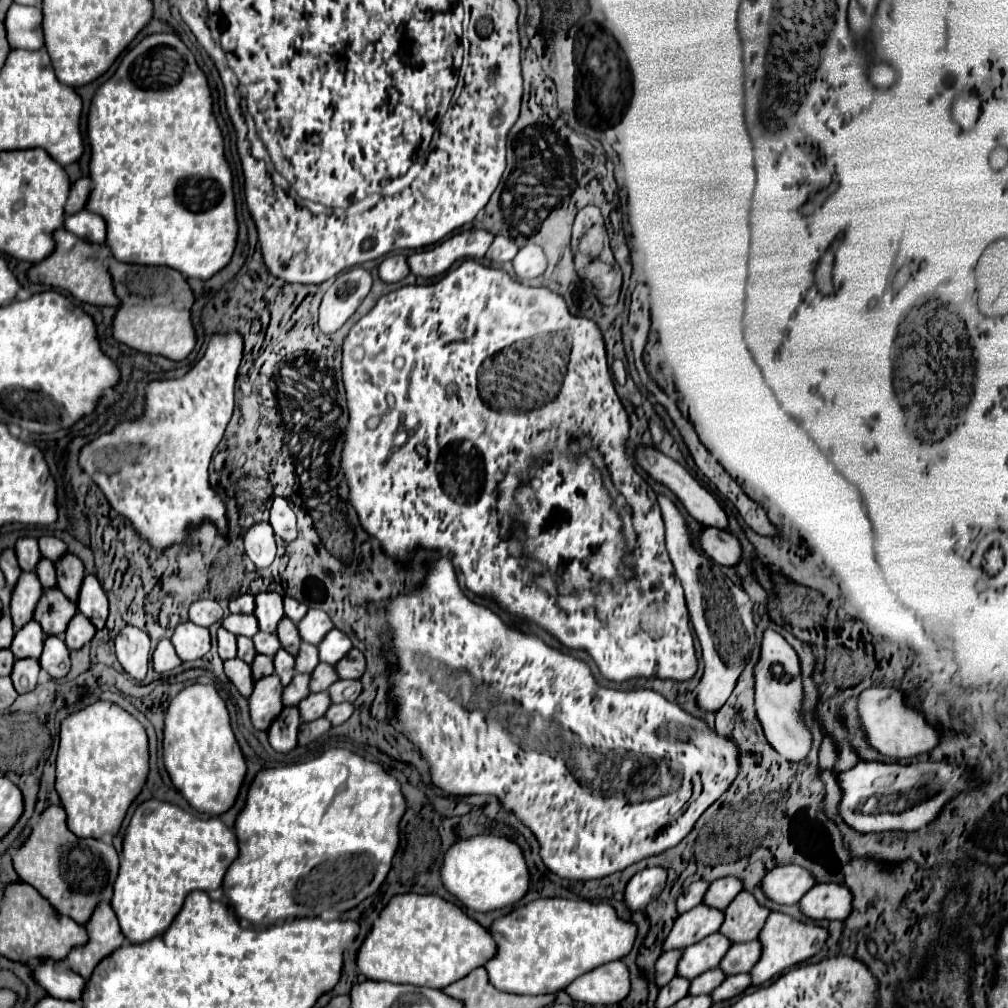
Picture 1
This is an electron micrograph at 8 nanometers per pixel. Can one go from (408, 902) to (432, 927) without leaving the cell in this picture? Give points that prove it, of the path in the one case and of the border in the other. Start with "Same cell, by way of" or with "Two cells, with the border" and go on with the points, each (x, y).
Same cell, by way of (405, 922), (422, 923), (432, 919)

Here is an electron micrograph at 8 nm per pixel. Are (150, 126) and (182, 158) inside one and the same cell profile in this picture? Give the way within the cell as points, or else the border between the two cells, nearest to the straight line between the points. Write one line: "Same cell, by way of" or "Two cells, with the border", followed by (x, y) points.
Same cell, by way of (172, 149)

